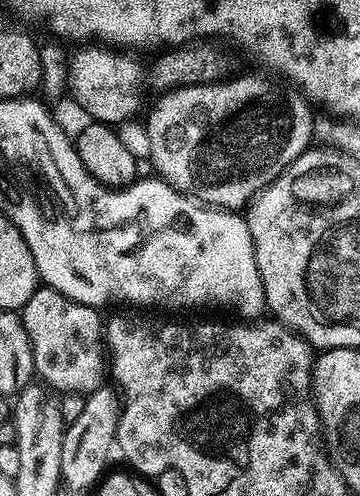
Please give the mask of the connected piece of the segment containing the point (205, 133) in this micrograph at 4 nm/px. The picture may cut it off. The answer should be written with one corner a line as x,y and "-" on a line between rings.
246,75
243,79
230,77
225,81
185,87
184,89
169,91
166,95
157,96
153,100
155,102
154,108
146,115
146,139
150,142
150,159
154,162
155,169
158,170
155,171
157,178
163,179
169,187
175,187
183,195
189,195
197,202
209,205
214,209
242,209
251,201
257,199
261,191
266,190
272,181
276,181
289,169
292,161
296,161
296,157
300,157
307,151
311,146
314,133
315,116
313,114
310,115
311,104
304,98
301,90
289,89
290,91
285,91
281,87
281,85
283,86
281,82
275,81
273,78
270,79
261,79
258,75

